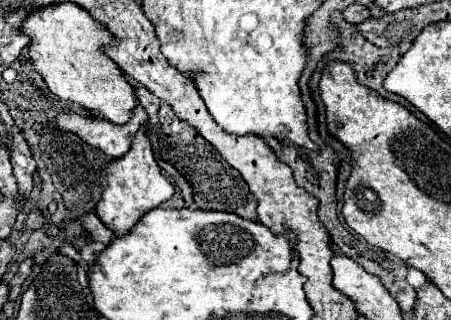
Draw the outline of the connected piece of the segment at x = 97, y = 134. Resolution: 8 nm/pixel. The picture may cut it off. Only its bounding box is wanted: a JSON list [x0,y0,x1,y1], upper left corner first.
[57,105,149,157]

